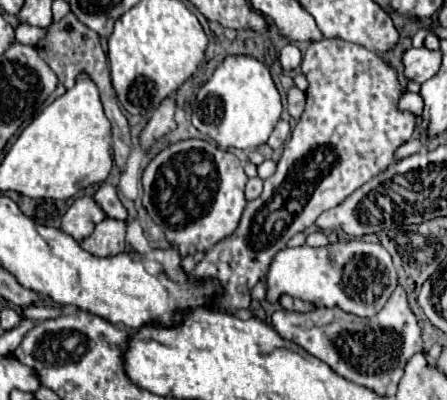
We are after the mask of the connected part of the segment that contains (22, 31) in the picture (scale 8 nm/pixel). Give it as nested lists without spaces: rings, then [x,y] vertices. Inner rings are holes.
[[[24,22],[18,24],[16,28],[16,40],[22,42],[22,44],[30,44],[30,46],[36,46],[38,40],[46,34],[46,30],[42,28],[34,28],[34,26],[26,26]]]

